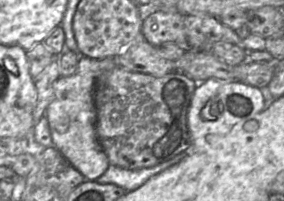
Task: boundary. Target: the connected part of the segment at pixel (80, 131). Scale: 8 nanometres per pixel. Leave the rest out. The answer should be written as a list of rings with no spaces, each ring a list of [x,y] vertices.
[[[80,56],[76,73],[66,77],[60,76],[54,83],[53,100],[45,111],[54,147],[89,181],[96,181],[110,165],[97,138],[94,88],[99,75],[115,66],[116,61],[111,57],[93,59]]]

